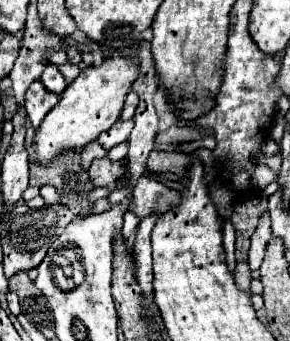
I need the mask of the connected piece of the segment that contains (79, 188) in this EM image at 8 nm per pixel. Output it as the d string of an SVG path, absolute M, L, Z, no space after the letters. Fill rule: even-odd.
M84 148L62 150L48 164L38 164L34 154L30 154L30 184L54 186L60 194L58 204L78 212L78 218L94 214L94 202L88 202L88 194L94 190L94 184L82 168L82 150Z

